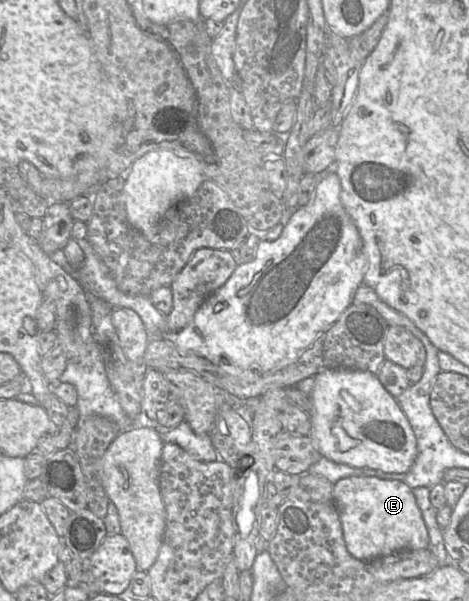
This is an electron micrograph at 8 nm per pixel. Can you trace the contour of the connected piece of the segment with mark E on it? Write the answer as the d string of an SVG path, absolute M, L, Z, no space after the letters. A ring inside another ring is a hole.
M369 476L342 478L333 485L333 497L338 508L343 537L348 552L356 559L370 561L403 550L423 550L430 547L430 539L413 490L399 480Z

